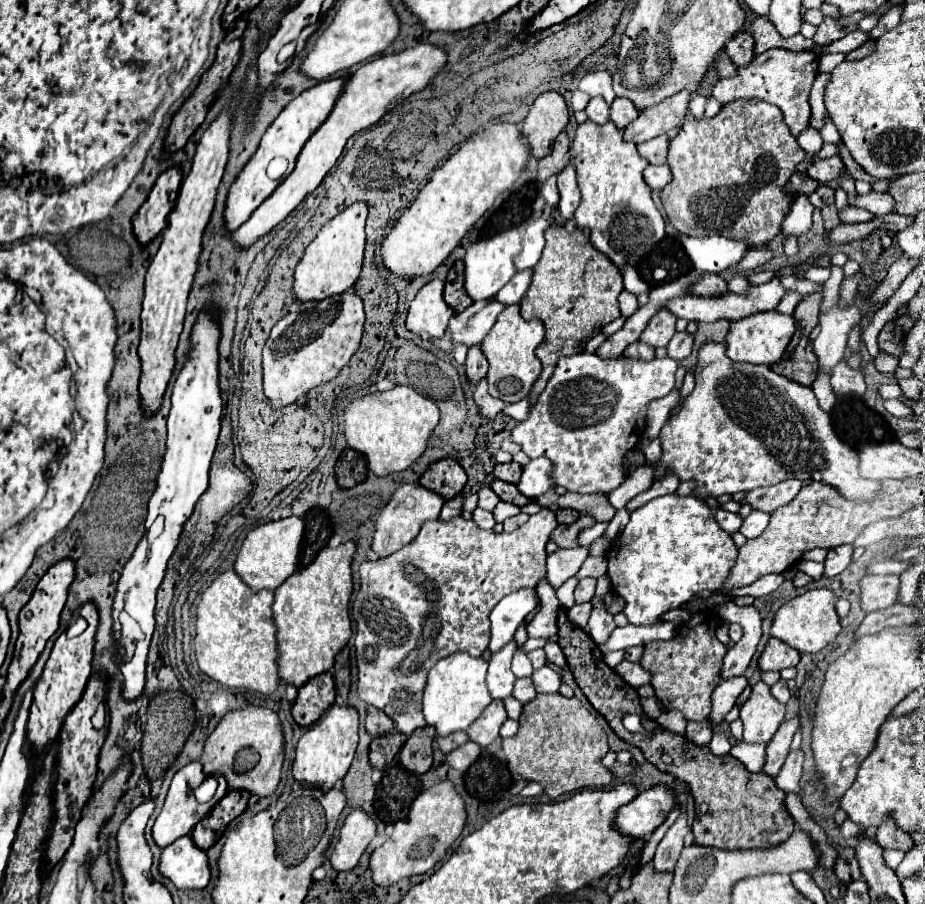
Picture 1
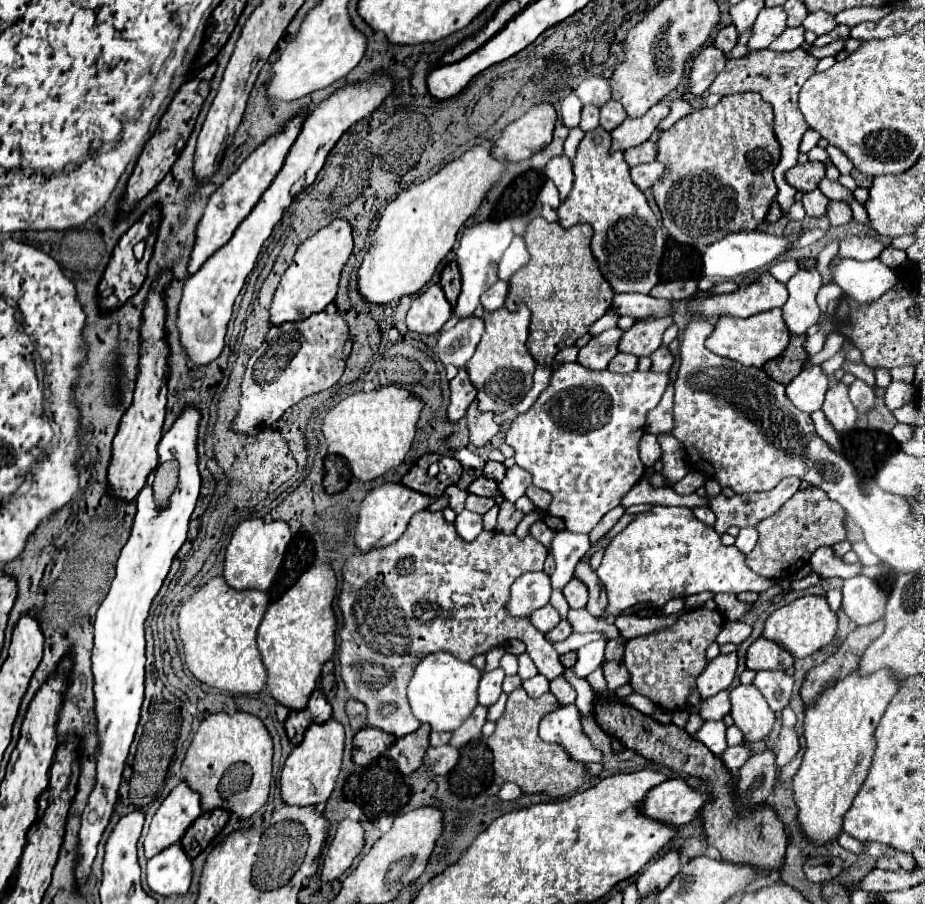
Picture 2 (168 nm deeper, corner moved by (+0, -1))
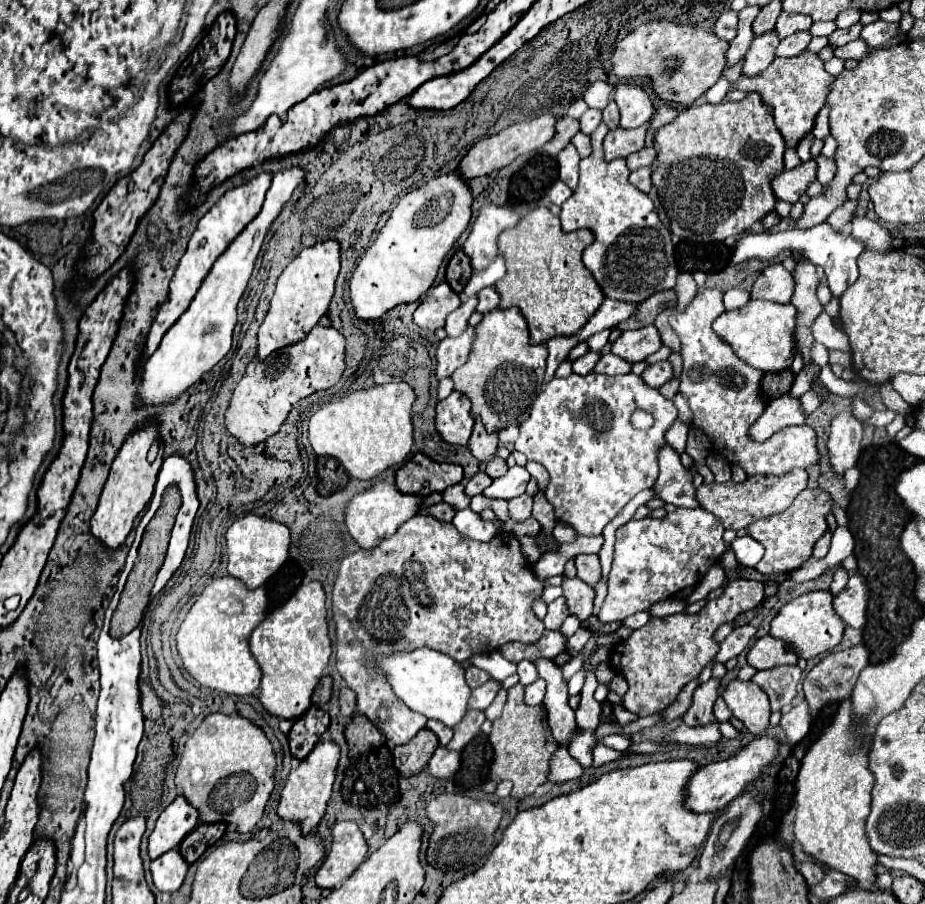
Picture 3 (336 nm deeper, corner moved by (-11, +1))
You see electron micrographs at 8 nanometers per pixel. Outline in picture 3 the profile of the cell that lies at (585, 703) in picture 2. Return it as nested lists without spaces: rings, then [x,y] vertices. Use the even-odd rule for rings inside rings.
[[[608,734],[608,736],[602,736],[600,742],[608,748],[614,748],[614,750],[628,750],[630,748],[630,740],[622,734]]]

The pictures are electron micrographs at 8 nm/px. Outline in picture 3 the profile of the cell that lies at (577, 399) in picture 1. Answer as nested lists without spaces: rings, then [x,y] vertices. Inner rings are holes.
[[[590,372],[588,376],[570,374],[568,378],[554,378],[532,404],[530,416],[520,424],[520,436],[516,440],[516,450],[526,454],[528,460],[542,464],[550,474],[550,484],[546,488],[546,498],[554,506],[556,518],[570,524],[578,534],[598,536],[604,526],[644,488],[650,488],[658,478],[656,448],[666,444],[664,432],[676,420],[678,410],[672,400],[664,398],[658,388],[644,384],[638,374],[608,376]],[[636,410],[650,412],[654,416],[654,426],[648,430],[638,430],[632,424],[632,414]]]

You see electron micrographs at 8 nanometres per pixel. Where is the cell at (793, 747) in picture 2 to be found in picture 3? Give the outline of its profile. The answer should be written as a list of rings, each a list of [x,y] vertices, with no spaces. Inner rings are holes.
[[[806,702],[794,706],[788,714],[782,716],[780,726],[784,728],[788,742],[800,742],[808,732],[810,732],[812,721],[808,714],[808,706]]]

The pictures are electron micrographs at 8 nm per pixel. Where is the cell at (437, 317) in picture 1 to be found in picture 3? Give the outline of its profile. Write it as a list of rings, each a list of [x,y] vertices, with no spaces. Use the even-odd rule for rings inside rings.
[[[442,282],[422,298],[420,306],[414,312],[414,322],[424,330],[436,332],[444,326],[446,316],[454,312],[458,306],[460,298],[456,296],[456,292],[452,292],[448,282]]]

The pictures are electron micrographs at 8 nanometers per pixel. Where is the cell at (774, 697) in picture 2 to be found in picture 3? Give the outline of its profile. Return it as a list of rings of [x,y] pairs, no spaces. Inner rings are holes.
[[[776,666],[770,670],[758,670],[752,682],[756,682],[768,694],[772,710],[778,712],[782,706],[794,700],[800,676],[802,670],[798,666]]]

